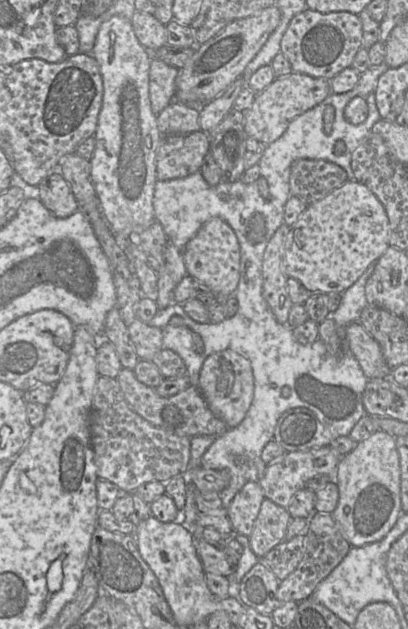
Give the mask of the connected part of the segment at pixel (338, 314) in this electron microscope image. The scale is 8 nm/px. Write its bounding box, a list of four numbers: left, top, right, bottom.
[147,62,388,509]

